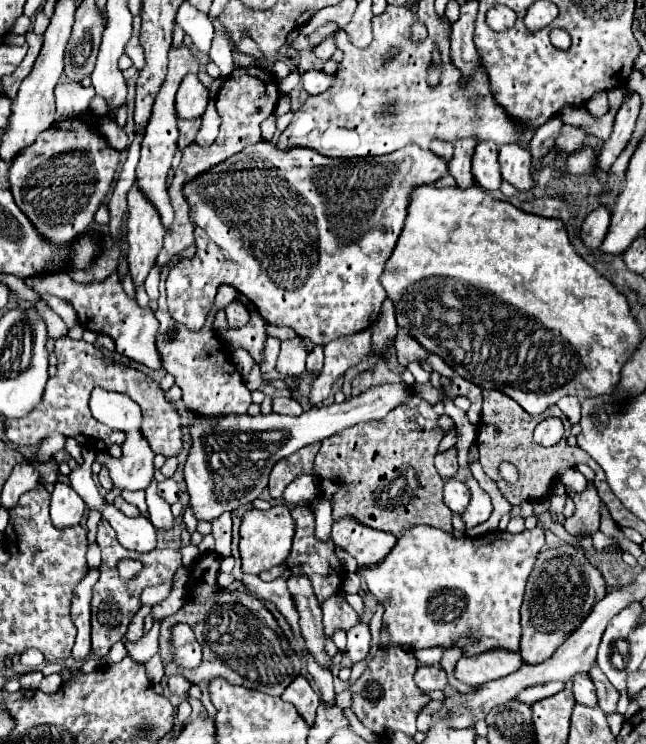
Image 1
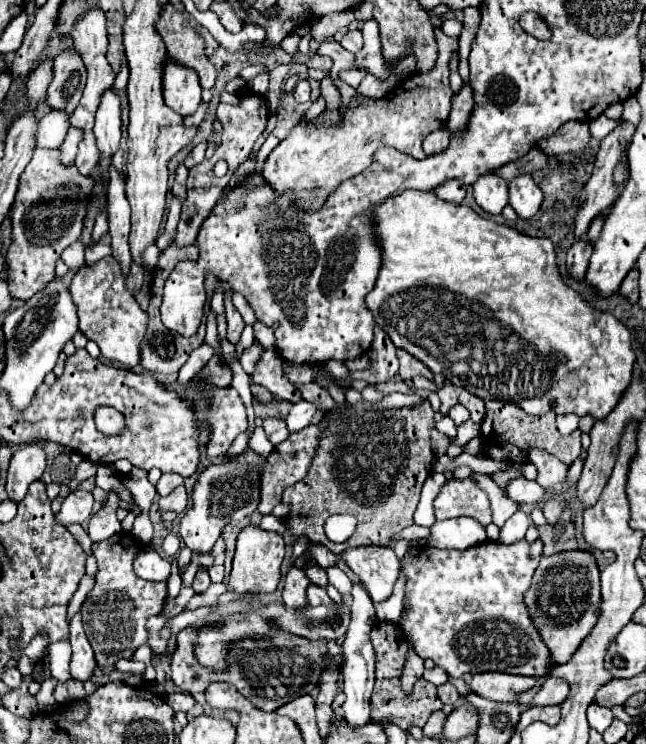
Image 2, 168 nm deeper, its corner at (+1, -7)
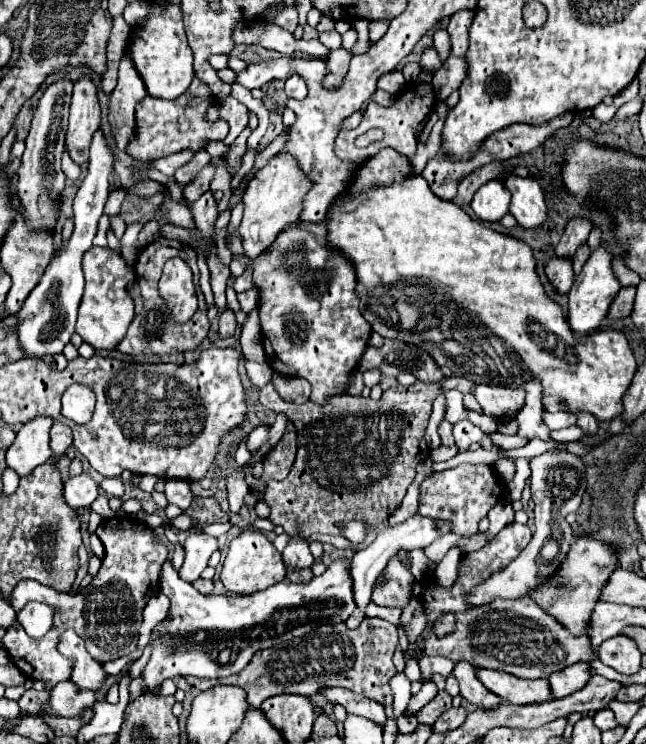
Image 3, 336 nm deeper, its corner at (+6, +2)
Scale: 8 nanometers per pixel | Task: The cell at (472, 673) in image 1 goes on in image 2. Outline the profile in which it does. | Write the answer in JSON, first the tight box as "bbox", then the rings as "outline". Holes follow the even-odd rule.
{"bbox":[468,673,538,703],"outline":[[[478,673],[468,681],[470,689],[484,699],[512,703],[524,691],[530,691],[538,685],[536,677],[522,677],[510,673]]]}

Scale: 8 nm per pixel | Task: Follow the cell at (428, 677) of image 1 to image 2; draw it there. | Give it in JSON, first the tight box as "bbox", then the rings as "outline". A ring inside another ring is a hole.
{"bbox":[438,683,460,705],"outline":[[[444,683],[438,687],[438,695],[440,695],[440,701],[442,703],[450,703],[454,705],[458,699],[460,699],[460,693],[456,691],[456,687],[452,683]]]}

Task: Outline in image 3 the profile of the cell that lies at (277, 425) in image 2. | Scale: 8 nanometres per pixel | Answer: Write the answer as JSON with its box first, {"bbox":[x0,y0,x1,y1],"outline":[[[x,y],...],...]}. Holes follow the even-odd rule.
{"bbox":[247,424,271,450],"outline":[[[259,424],[259,426],[249,434],[247,448],[249,448],[249,450],[257,450],[257,448],[261,448],[261,446],[267,442],[267,438],[269,438],[269,430],[271,430],[269,424]]]}

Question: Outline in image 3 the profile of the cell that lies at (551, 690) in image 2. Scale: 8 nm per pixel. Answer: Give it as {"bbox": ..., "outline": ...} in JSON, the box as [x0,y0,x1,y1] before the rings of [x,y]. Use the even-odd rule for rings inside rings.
{"bbox":[547,662,591,698],"outline":[[[583,662],[567,666],[565,670],[553,672],[547,680],[549,680],[549,688],[553,698],[563,698],[569,696],[571,692],[577,692],[579,688],[583,688],[583,684],[591,678],[591,672],[587,672],[587,668],[583,668]]]}

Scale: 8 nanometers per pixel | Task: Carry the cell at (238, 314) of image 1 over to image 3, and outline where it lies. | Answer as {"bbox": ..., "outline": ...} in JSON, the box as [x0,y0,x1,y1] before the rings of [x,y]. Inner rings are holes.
{"bbox":[219,308,237,338],"outline":[[[225,308],[223,314],[219,316],[219,336],[221,338],[231,338],[235,334],[235,328],[237,328],[235,314],[233,314],[231,308]]]}

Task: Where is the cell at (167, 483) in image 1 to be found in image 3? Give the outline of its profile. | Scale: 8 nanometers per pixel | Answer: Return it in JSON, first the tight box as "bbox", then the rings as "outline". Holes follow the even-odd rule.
{"bbox":[165,480,193,510],"outline":[[[167,480],[165,484],[165,496],[169,500],[169,504],[175,504],[179,506],[181,510],[187,510],[191,500],[193,500],[193,494],[191,494],[191,488],[189,488],[189,482],[187,480]]]}

